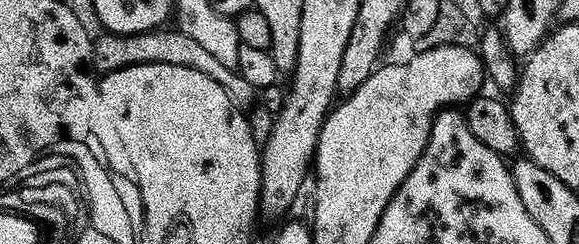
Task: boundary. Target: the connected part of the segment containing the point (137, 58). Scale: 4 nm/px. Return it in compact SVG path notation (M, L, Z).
M157 28L154 30L147 30L141 34L110 34L107 32L101 33L101 38L98 37L92 44L92 56L90 59L91 65L95 67L97 71L107 72L110 70L124 70L128 66L141 66L142 64L174 64L175 66L185 66L186 68L194 68L194 72L206 72L206 76L210 76L210 80L214 80L218 83L222 89L228 93L230 100L234 106L237 106L239 110L245 112L251 111L250 108L256 102L256 94L258 94L257 87L250 84L250 80L246 80L242 77L239 70L234 68L226 68L221 61L217 61L216 57L213 57L207 49L202 48L197 41L190 39L178 30L177 28Z

